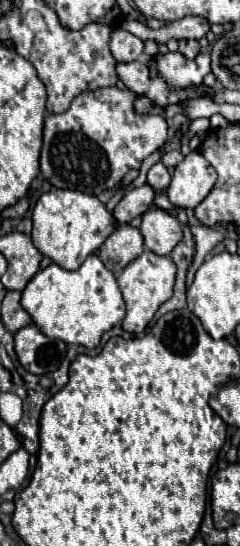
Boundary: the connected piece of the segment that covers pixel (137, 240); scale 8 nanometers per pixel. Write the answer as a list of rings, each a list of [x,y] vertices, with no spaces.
[[[118,223],[118,229],[98,249],[98,257],[114,275],[120,275],[122,269],[130,261],[134,261],[142,251],[144,251],[144,241],[140,231],[130,225]]]

